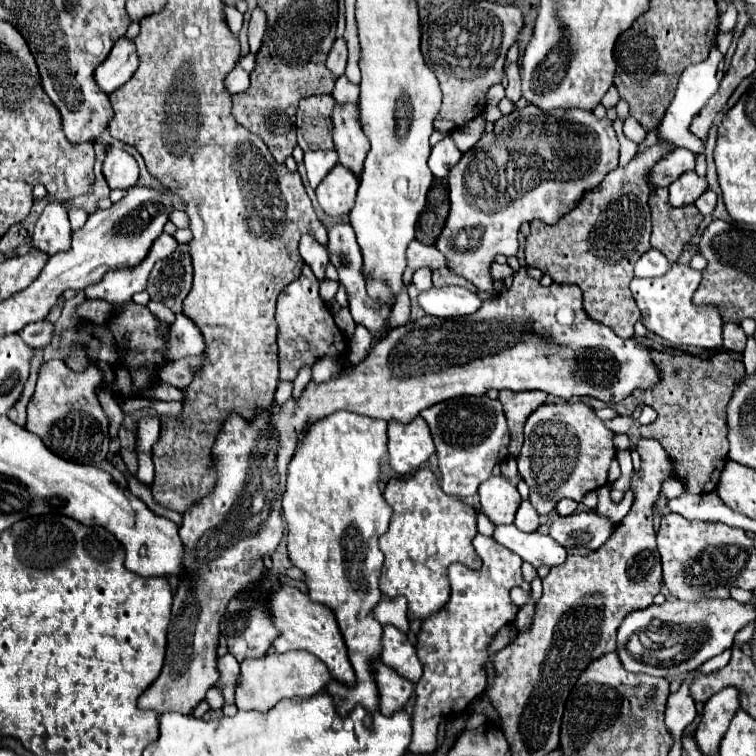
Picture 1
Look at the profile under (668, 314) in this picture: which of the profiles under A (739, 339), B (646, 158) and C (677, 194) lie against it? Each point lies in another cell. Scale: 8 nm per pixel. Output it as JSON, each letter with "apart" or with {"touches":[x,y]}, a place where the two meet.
{"A":{"touches":[722,334]},"B":{"touches":[634,299]},"C":"apart"}

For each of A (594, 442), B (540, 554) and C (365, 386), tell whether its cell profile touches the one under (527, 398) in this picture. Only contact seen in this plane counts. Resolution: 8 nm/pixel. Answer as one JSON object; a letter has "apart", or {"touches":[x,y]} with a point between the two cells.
{"A":{"touches":[524,425]},"B":"apart","C":{"touches":[524,390]}}

